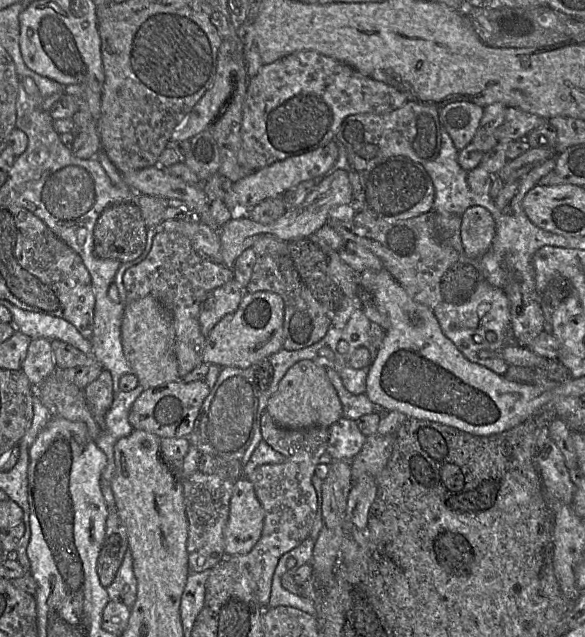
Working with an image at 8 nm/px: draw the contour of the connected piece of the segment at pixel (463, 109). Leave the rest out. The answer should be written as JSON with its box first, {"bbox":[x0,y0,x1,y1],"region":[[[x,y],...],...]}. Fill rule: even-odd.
{"bbox":[439,101,483,151],"region":[[[469,101],[451,102],[439,109],[441,128],[449,134],[458,151],[471,143],[483,112],[483,107]]]}

